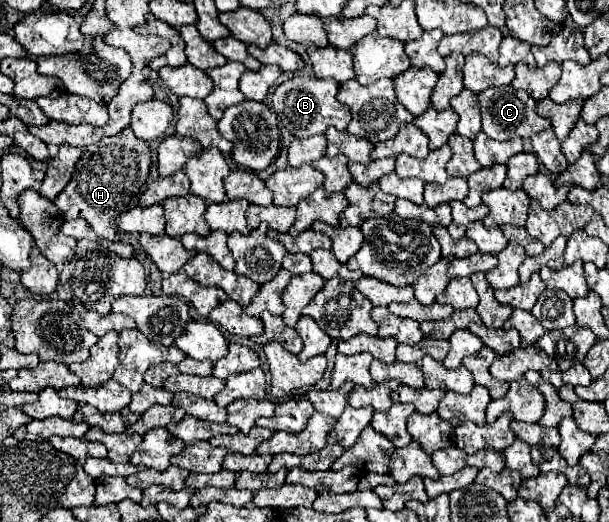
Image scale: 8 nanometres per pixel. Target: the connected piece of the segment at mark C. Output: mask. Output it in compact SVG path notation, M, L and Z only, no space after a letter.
M511 84L483 90L479 94L479 106L481 106L481 118L483 118L483 132L495 140L515 138L515 134L519 138L531 138L531 134L551 126L547 118L535 114L535 100L525 90L515 90Z

